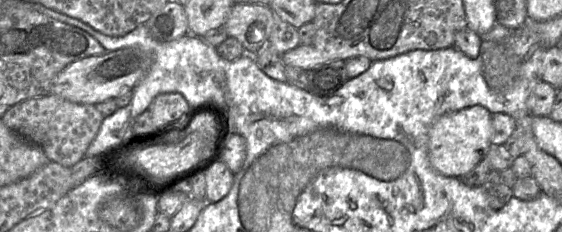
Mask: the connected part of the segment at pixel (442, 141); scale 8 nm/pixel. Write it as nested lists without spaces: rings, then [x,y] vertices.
[[[474,105],[437,117],[427,134],[427,155],[432,168],[446,177],[461,177],[476,167],[491,146],[491,115],[485,107]]]

